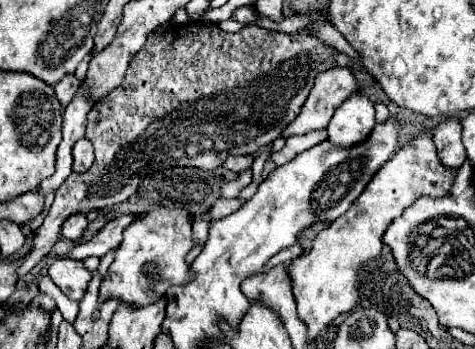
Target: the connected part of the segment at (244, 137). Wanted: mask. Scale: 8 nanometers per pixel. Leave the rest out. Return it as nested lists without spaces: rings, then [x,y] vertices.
[[[197,22],[197,32],[181,28],[151,32],[145,46],[133,56],[123,82],[101,98],[97,106],[93,106],[93,112],[89,112],[85,136],[95,146],[95,162],[85,174],[71,174],[65,184],[57,188],[53,206],[43,224],[37,228],[33,248],[23,258],[17,276],[25,276],[51,252],[53,244],[61,236],[61,226],[69,216],[87,214],[91,210],[103,210],[125,202],[137,192],[145,172],[161,170],[163,164],[215,170],[223,166],[229,156],[249,156],[259,152],[259,148],[269,146],[281,136],[283,128],[297,118],[317,74],[335,66],[333,46],[325,44],[313,32],[283,34],[251,24],[237,34],[227,34],[219,28],[219,24],[211,22]]]

